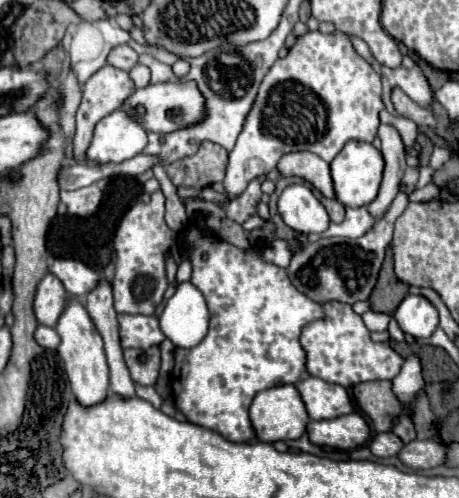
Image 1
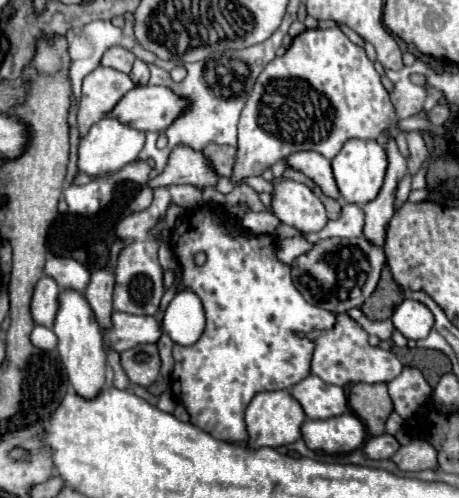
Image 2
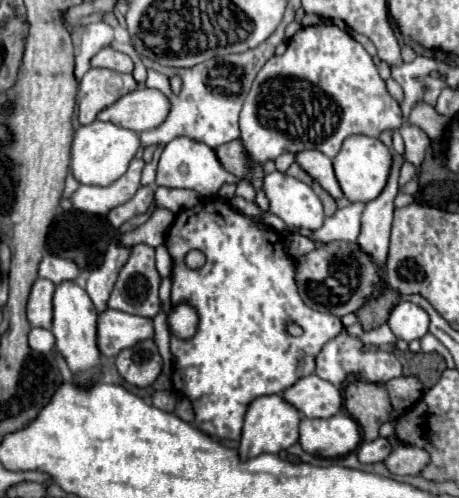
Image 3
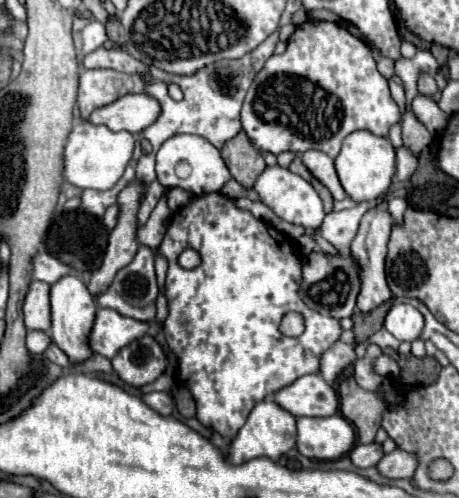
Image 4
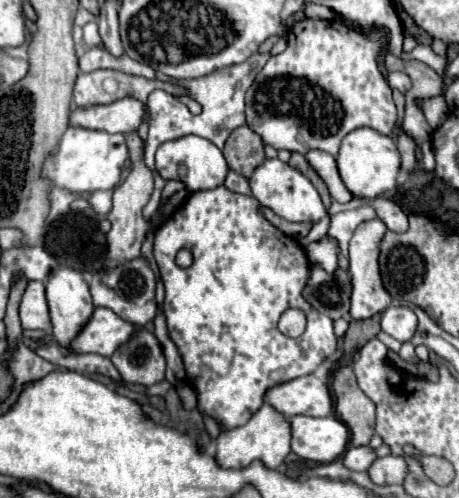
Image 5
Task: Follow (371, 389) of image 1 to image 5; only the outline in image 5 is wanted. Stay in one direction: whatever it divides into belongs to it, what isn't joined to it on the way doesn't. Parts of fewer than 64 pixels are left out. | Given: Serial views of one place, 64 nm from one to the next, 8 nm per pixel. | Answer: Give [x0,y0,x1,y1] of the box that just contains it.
[332,366,376,446]

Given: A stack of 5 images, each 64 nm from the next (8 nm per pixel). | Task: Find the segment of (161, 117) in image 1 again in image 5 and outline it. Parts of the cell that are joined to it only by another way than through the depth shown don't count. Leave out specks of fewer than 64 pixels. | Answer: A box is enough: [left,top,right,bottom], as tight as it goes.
[70,98,148,134]

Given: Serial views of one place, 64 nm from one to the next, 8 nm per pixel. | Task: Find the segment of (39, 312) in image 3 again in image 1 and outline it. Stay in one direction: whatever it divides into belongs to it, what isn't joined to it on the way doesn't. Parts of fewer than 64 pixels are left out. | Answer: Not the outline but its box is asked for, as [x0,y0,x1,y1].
[34,272,68,328]

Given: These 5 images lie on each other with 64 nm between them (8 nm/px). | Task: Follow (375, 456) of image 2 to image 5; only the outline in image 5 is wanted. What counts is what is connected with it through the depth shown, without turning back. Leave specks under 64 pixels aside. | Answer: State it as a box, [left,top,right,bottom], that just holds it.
[342,446,376,472]

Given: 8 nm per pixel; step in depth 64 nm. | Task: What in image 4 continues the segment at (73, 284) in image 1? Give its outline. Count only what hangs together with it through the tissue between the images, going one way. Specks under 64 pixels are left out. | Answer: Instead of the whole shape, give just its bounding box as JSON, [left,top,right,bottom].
[34,252,72,284]

